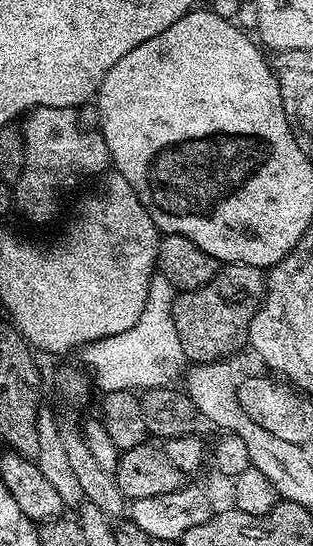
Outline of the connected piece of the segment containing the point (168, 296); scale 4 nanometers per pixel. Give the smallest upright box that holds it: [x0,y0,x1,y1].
[82,274,185,392]

